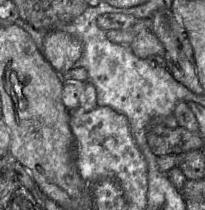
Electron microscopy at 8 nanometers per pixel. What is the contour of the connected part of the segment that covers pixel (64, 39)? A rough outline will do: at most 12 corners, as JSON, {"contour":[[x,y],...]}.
{"contour":[[47,32],[41,52],[63,74],[81,57],[68,32]]}

